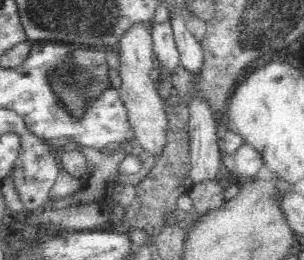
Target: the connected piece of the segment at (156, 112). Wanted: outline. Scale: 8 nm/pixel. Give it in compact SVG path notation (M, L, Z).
M135 24L119 39L117 44L120 56L120 97L127 107L127 116L134 131L135 142L140 151L156 158L165 152L163 146L167 144L166 134L169 131L167 113L165 113L164 100L159 95L155 82L149 77L153 70L153 39L152 28L146 24Z

